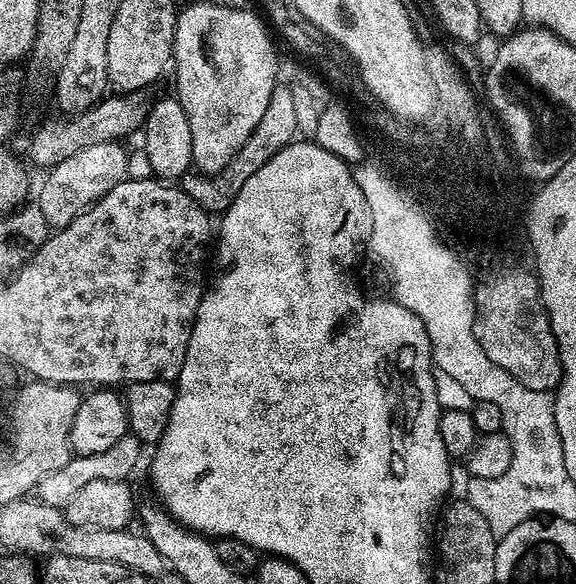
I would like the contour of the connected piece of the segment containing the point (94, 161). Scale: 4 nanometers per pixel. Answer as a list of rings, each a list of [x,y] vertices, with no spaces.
[[[117,142],[108,144],[92,144],[79,154],[71,154],[71,158],[63,158],[54,168],[44,173],[45,181],[41,184],[41,193],[36,193],[36,203],[41,205],[50,229],[65,228],[72,220],[79,218],[99,198],[107,194],[107,190],[115,190],[121,180],[126,179],[129,168],[129,156]]]

